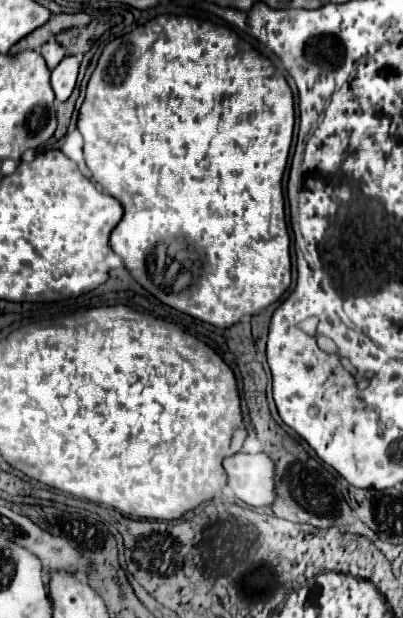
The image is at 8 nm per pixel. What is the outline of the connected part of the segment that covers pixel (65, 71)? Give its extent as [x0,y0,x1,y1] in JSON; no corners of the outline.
[52,55,80,103]

